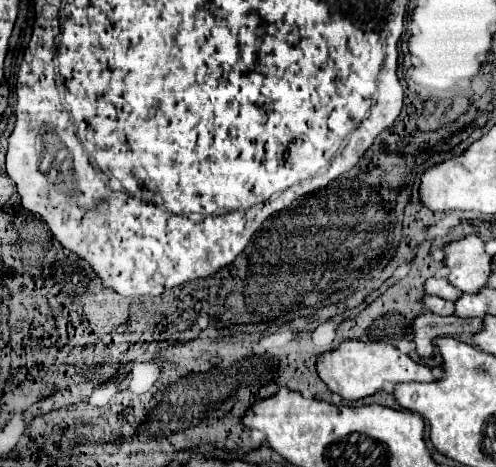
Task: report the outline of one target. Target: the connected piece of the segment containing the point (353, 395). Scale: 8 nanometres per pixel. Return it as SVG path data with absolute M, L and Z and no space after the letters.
M344 340L338 348L318 354L316 358L316 372L322 382L344 400L358 400L382 390L384 382L398 384L398 382L432 382L434 376L430 368L424 364L414 362L410 356L402 354L400 350L392 348L386 342L362 342L362 340Z

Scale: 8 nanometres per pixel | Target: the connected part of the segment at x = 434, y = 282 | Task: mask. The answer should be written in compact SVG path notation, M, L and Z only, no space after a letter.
M428 278L428 282L424 284L424 290L426 290L426 294L434 294L444 300L456 300L462 294L446 278Z

